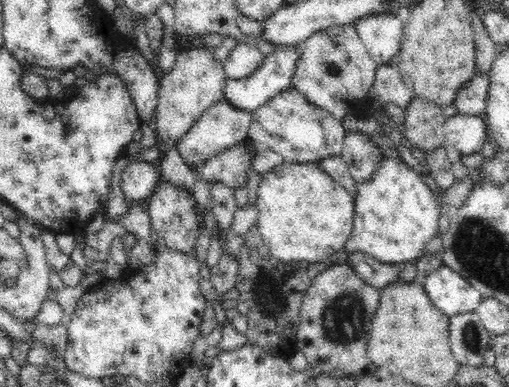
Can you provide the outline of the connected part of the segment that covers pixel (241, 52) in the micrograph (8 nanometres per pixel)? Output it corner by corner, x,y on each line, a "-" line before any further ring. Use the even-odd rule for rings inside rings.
239,42
225,59
225,74
231,80
246,79
259,69
264,59
263,53
255,45

